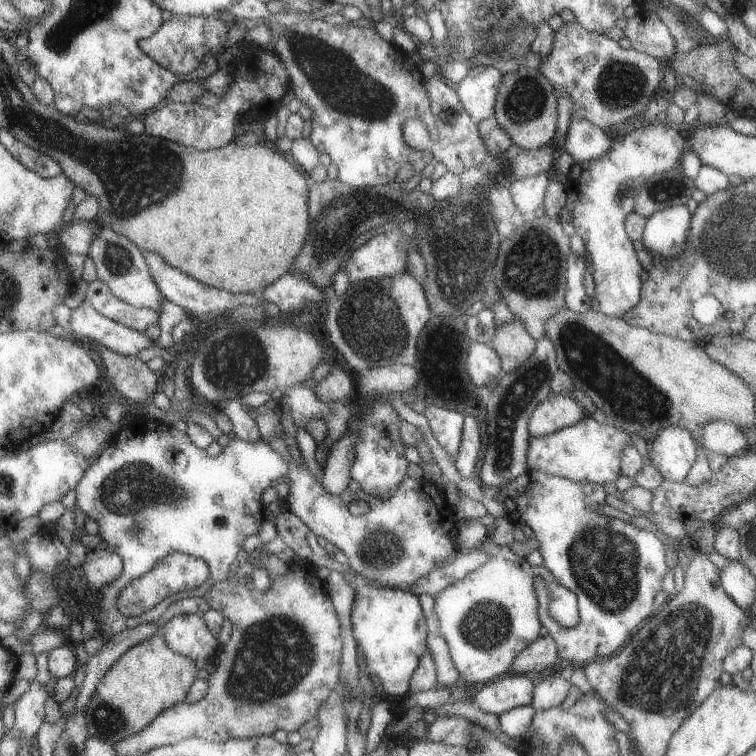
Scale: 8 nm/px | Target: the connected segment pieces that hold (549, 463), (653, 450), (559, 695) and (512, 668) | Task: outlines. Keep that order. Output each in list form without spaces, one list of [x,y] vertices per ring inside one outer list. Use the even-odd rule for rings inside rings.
[[[583,416],[575,424],[545,436],[529,437],[525,462],[527,469],[539,470],[575,482],[600,484],[615,482],[620,475],[619,460],[629,446],[626,432],[606,422],[599,423],[592,416]]]
[[[679,424],[665,426],[645,445],[650,463],[665,480],[683,481],[697,458],[691,431]]]
[[[551,673],[547,677],[541,676],[541,680],[535,682],[531,690],[531,700],[528,705],[535,712],[559,706],[571,690],[572,684],[559,677],[558,674]]]
[[[539,635],[537,640],[533,640],[529,646],[517,654],[516,658],[513,658],[513,662],[509,664],[504,674],[541,675],[544,670],[550,670],[555,658],[557,653],[553,640],[549,635]]]

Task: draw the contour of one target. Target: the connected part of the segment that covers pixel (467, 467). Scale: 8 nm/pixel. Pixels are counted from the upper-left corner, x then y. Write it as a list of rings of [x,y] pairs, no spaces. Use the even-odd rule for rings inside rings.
[[[471,414],[465,415],[462,428],[459,448],[455,454],[454,466],[459,476],[464,479],[475,479],[477,460],[479,460],[479,448],[481,448],[481,438],[479,438],[479,426],[477,418]]]

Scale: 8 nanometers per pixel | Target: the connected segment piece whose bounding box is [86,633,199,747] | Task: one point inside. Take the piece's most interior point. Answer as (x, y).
(150, 678)

